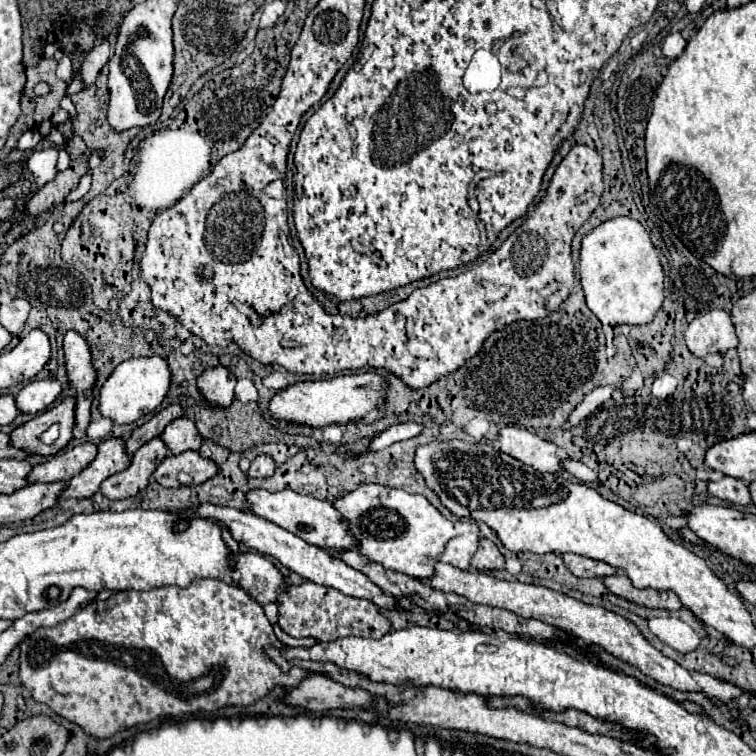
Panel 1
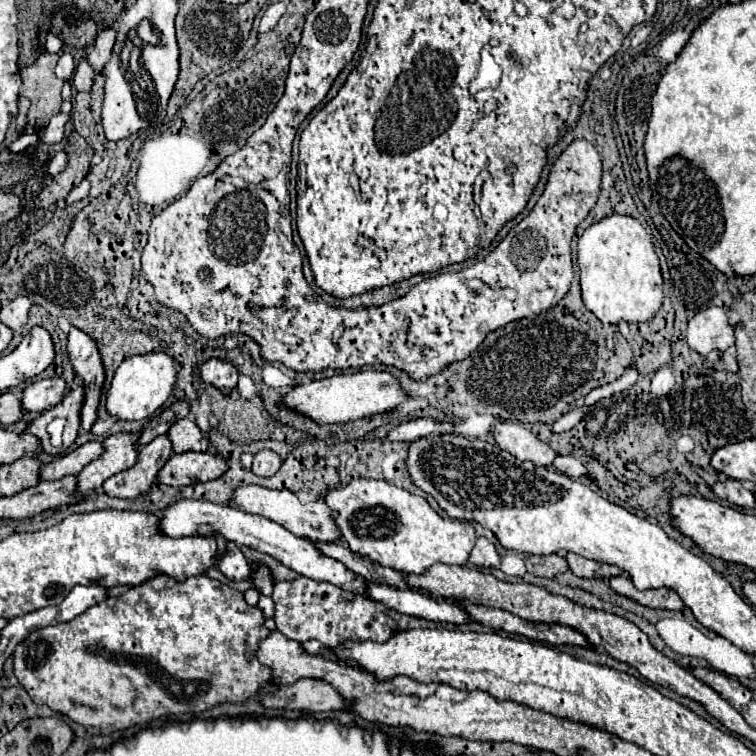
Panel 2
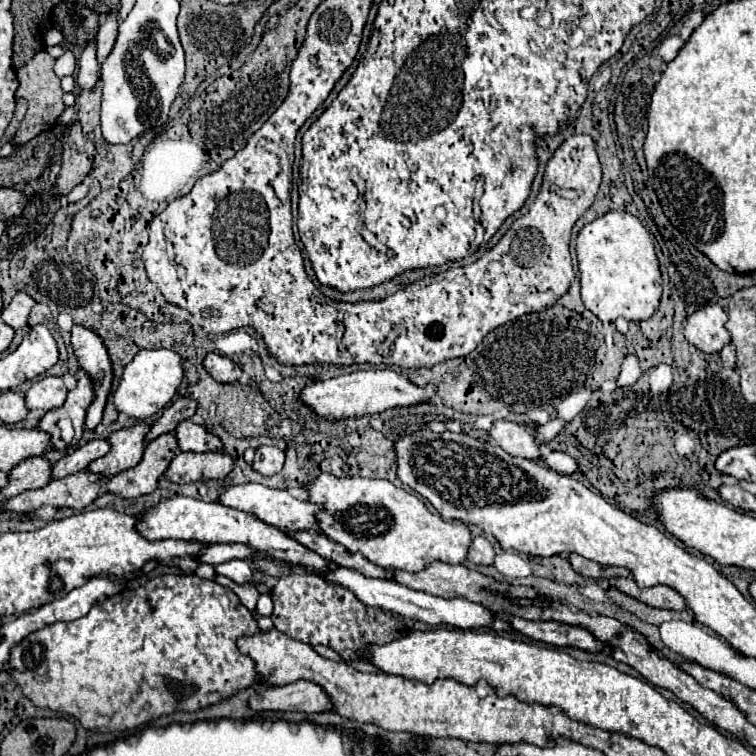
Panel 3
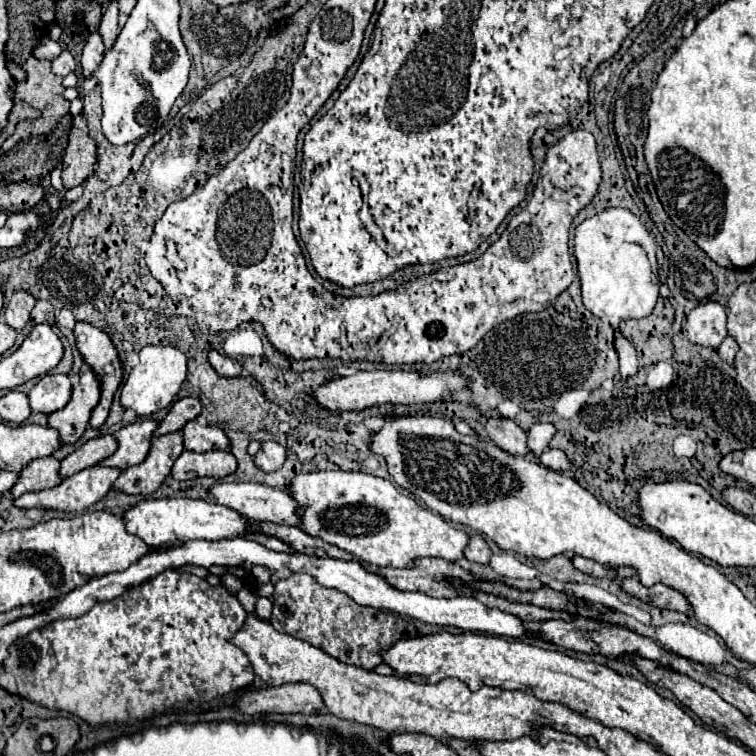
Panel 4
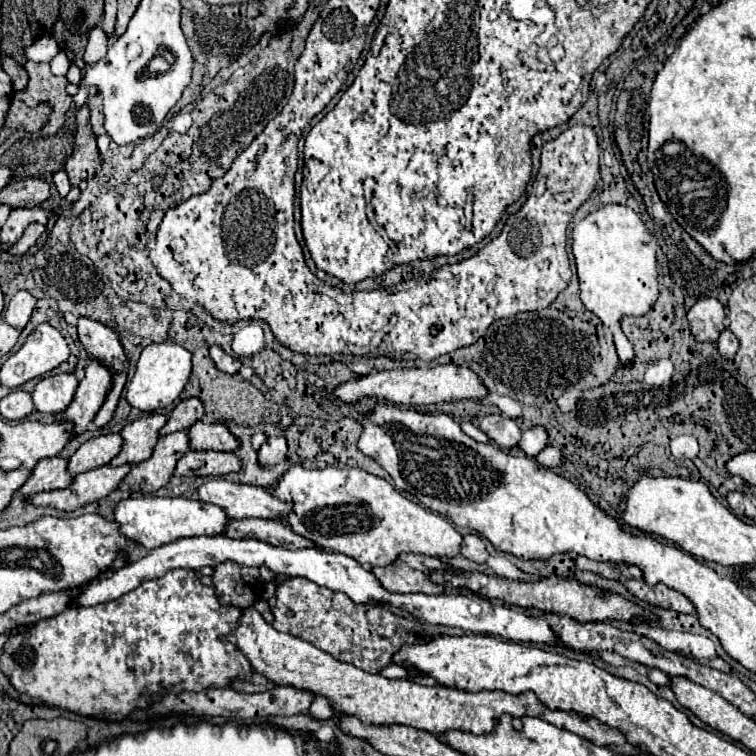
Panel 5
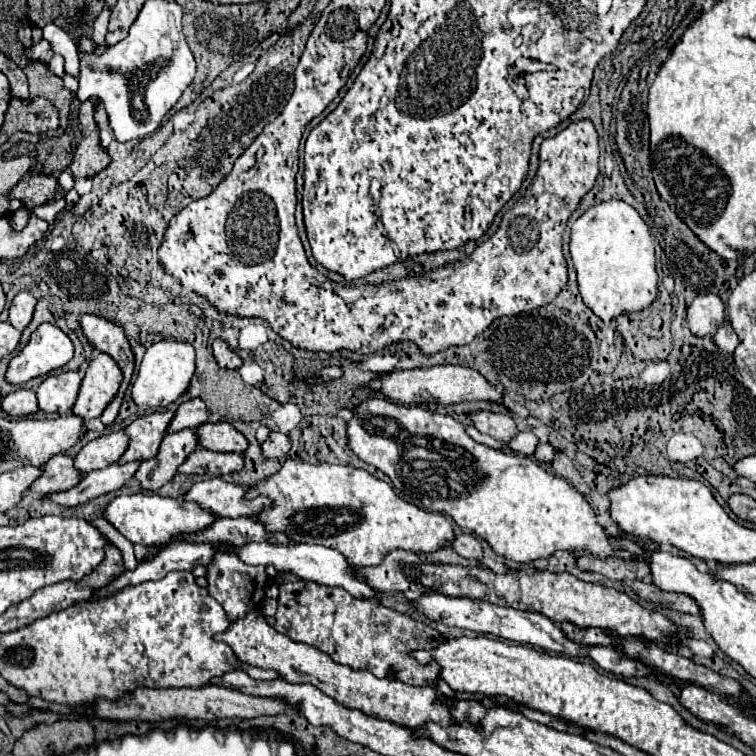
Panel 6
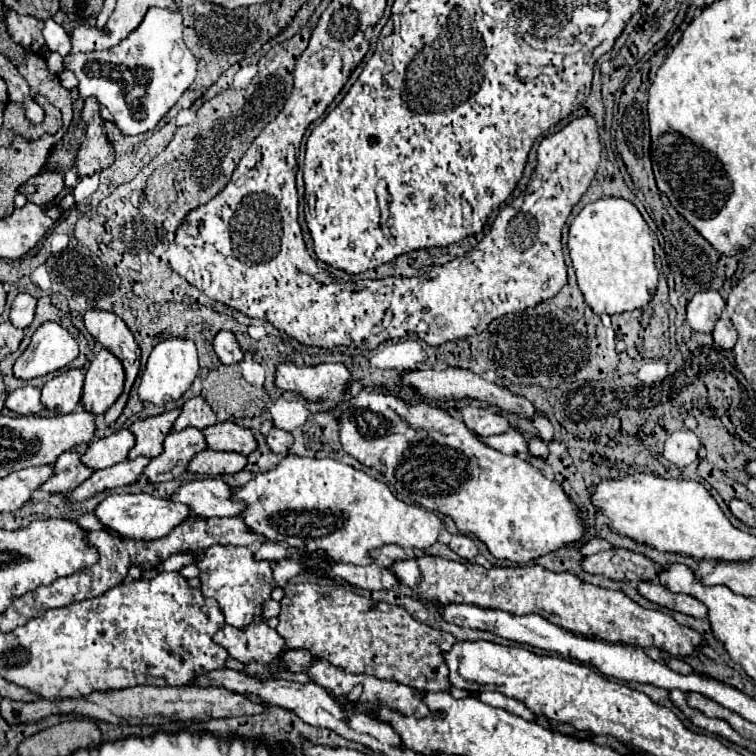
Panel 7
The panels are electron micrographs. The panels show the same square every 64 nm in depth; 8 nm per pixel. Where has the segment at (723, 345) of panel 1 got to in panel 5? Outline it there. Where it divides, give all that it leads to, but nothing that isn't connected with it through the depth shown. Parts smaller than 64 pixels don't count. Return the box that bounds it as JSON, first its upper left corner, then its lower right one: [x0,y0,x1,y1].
[688,298,726,344]

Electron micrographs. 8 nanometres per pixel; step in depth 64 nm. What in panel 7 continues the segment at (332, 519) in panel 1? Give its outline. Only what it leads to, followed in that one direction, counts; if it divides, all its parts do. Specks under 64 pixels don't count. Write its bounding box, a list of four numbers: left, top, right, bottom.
[170,478,244,518]

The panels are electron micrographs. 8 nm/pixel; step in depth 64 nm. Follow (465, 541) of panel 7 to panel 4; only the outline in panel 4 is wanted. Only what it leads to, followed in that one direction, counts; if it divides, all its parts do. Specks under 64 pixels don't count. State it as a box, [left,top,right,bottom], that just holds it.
[464,536,492,564]

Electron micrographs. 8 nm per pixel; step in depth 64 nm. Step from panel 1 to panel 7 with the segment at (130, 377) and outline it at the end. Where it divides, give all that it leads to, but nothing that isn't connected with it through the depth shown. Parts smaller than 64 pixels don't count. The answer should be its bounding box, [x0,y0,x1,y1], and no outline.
[138,338,198,406]

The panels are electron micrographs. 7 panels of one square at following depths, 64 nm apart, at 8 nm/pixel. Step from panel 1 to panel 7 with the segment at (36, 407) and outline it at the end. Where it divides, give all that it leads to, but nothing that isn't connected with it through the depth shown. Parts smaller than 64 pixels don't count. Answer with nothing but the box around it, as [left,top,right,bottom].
[40,370,84,414]

